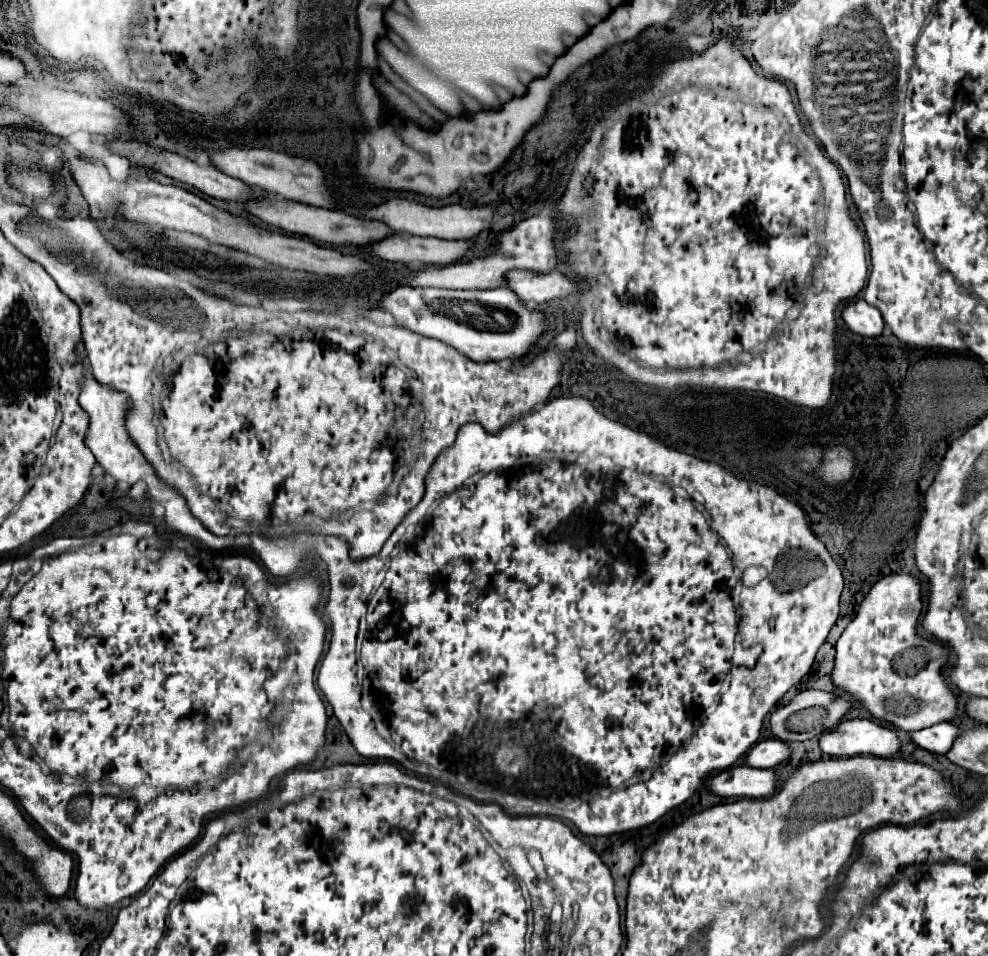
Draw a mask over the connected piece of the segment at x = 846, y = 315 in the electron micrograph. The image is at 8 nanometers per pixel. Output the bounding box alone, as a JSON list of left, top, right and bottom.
[842,298,884,336]

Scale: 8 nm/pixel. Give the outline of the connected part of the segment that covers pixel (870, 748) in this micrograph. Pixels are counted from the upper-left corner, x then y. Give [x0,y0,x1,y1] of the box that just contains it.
[820,720,900,758]

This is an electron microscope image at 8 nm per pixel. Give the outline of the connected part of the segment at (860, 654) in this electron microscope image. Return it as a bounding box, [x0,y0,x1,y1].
[832,574,958,732]

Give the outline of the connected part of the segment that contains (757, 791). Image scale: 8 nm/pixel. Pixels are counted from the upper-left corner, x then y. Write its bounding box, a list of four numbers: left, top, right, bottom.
[710,766,778,798]

